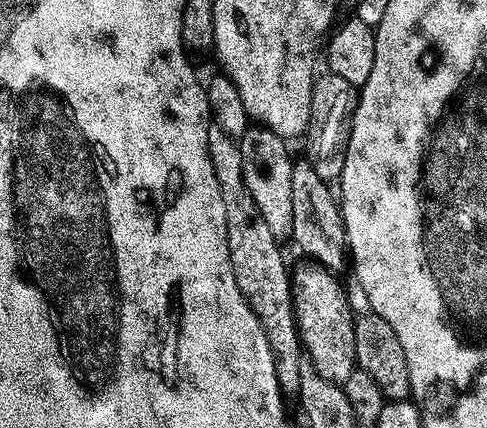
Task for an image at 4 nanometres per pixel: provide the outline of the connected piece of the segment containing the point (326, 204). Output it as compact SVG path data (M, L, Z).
M308 159L293 160L292 174L290 175L290 207L292 208L291 240L296 240L296 245L305 253L305 258L311 259L317 266L325 270L340 269L346 265L346 238L344 235L344 219L340 215L337 198L328 190L326 182L320 178L320 173L315 169L313 162Z

